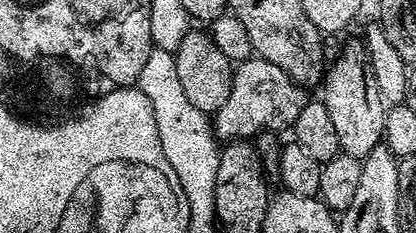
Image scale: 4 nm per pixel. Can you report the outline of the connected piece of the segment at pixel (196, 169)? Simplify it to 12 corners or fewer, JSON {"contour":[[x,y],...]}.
{"contour":[[152,48],[137,84],[181,189],[211,191],[220,146],[178,80]]}

